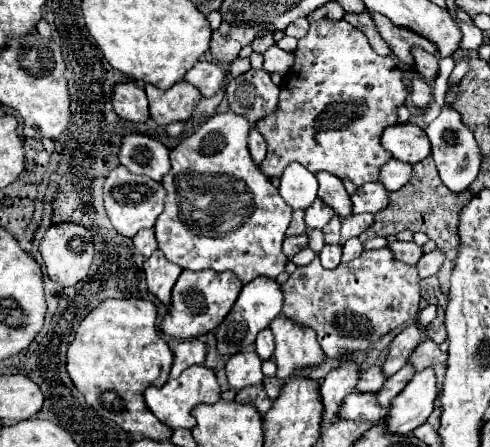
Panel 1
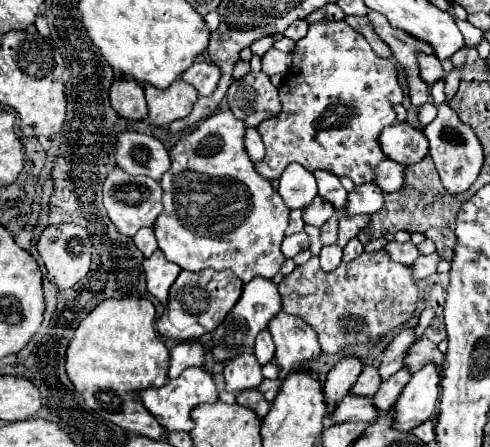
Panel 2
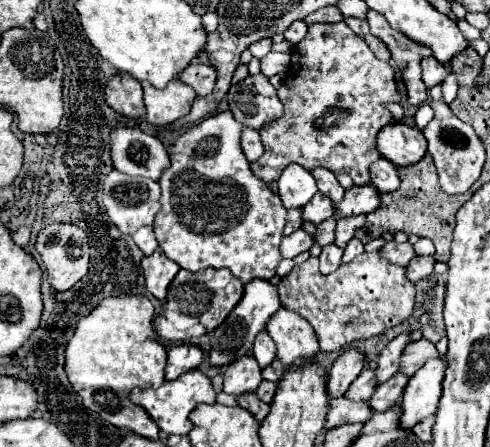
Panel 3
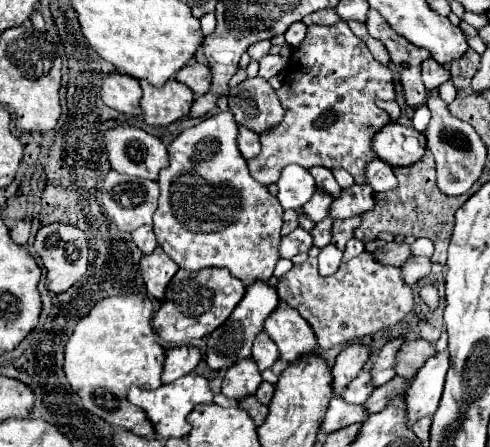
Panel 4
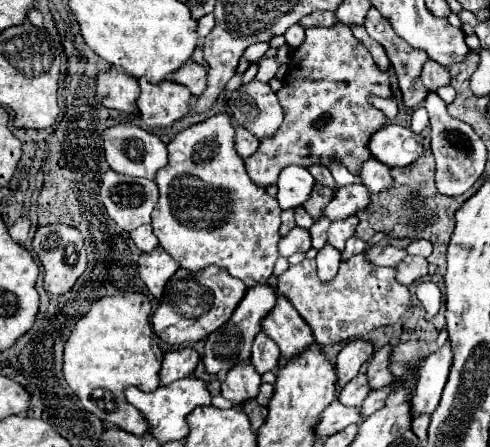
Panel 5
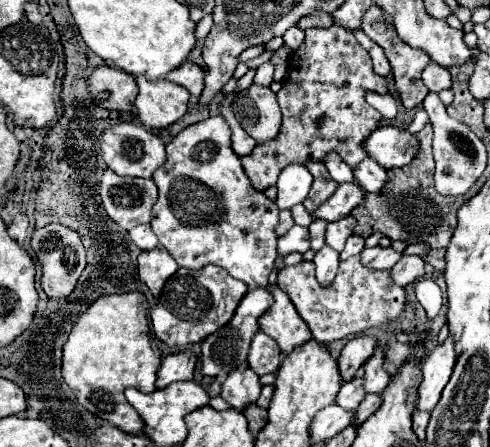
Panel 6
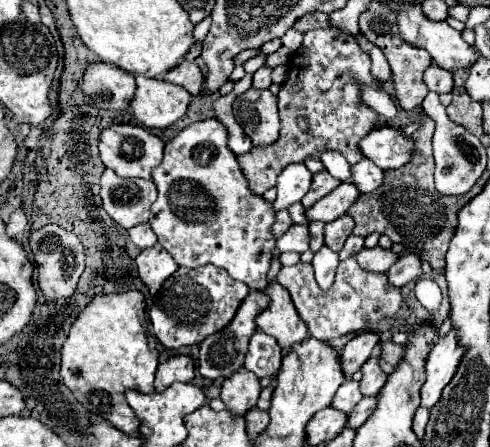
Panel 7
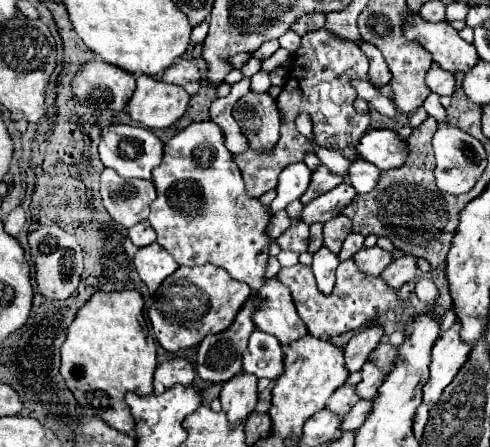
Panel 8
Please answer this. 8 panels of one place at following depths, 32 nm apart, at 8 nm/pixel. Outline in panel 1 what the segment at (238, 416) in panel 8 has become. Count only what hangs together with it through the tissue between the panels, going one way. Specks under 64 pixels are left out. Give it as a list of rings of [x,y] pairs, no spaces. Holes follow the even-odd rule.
[[[240,352],[238,356],[230,356],[226,362],[226,378],[228,390],[242,390],[252,384],[260,384],[264,380],[262,362],[256,358],[256,352]]]

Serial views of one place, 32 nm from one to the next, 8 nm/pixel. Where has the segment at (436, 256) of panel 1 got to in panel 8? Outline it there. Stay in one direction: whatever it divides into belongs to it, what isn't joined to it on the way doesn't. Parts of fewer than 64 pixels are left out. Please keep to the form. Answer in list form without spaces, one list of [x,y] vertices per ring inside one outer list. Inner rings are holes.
[[[402,256],[398,260],[392,260],[380,274],[380,278],[394,290],[398,290],[402,284],[414,280],[414,276],[418,276],[414,256]]]

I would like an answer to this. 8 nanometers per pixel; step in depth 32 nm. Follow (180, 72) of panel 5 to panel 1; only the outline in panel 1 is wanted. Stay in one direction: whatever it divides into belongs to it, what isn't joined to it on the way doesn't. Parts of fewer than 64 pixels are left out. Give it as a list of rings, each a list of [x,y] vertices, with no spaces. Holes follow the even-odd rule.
[[[196,62],[190,72],[184,74],[184,80],[190,82],[200,90],[202,96],[214,96],[214,92],[220,88],[226,72],[216,62]]]

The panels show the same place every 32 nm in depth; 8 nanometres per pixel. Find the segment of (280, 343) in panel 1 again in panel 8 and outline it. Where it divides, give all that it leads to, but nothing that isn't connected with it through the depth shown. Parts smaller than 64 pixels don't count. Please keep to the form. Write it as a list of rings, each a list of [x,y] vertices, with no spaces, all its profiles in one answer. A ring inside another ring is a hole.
[[[266,278],[266,282],[256,290],[256,296],[262,300],[252,312],[252,322],[256,328],[278,338],[280,344],[290,344],[308,334],[302,324],[290,290],[278,278]]]

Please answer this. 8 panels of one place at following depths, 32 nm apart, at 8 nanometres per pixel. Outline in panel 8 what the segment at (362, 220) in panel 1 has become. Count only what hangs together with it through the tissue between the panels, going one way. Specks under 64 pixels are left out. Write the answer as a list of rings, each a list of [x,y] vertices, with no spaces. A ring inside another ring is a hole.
[[[334,216],[332,220],[324,222],[324,246],[338,254],[344,242],[344,236],[348,236],[352,232],[352,222],[346,216]]]

